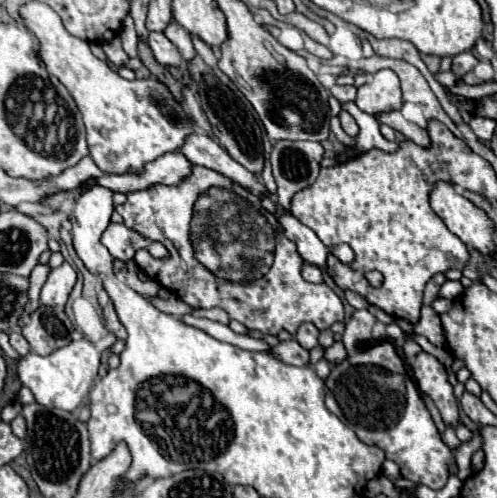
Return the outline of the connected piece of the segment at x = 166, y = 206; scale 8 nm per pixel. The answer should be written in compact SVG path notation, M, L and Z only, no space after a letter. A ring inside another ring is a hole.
M194 167L194 173L182 183L182 185L152 185L148 189L132 191L128 193L126 203L116 205L116 211L124 217L124 225L150 237L156 241L162 241L170 249L168 261L154 259L146 249L140 249L134 255L136 265L154 281L158 281L162 287L170 289L176 297L186 301L192 307L222 307L230 319L240 321L248 329L258 329L262 333L278 335L280 331L296 333L296 329L310 321L318 329L328 329L336 321L344 321L344 307L340 297L326 285L326 283L308 283L300 275L302 259L296 251L296 245L288 241L282 233L276 241L276 253L274 253L274 265L262 277L250 283L237 284L232 281L214 277L202 263L194 257L194 247L190 241L190 221L194 215L194 203L200 195L204 195L210 187L220 189L232 189L232 181L228 181L224 175L206 169L206 167ZM196 269L204 269L204 277L196 277Z

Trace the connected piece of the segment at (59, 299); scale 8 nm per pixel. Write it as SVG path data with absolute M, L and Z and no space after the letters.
M62 263L60 267L52 269L50 275L48 275L48 281L44 283L42 287L42 293L40 293L40 299L42 303L46 305L52 305L52 307L64 307L64 303L68 301L68 295L70 291L74 289L76 285L76 271L72 269L70 263Z

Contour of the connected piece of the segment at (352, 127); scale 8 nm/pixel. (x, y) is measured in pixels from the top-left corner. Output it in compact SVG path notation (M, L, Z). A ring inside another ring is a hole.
M340 111L340 123L342 123L342 129L350 135L350 137L356 137L358 135L358 125L356 125L356 121L354 121L354 117L350 115L350 113L346 113L346 111Z

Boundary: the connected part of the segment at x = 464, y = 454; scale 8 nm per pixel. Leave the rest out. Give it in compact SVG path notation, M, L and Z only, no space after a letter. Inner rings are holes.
M476 435L476 439L470 443L464 443L464 445L460 445L458 449L456 449L456 465L458 465L458 477L462 479L462 481L466 481L470 475L472 475L472 469L470 469L470 457L472 457L472 453L474 453L474 449L480 449L480 441L478 441L478 435Z

